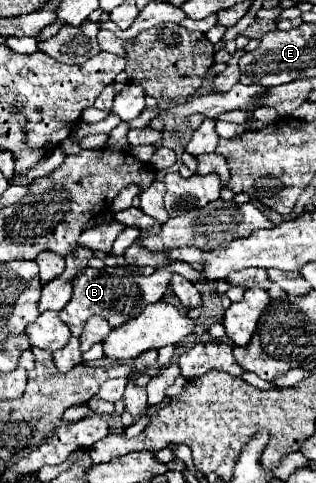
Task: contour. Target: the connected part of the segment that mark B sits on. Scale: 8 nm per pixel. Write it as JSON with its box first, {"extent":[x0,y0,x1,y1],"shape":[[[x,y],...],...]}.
{"extent":[58,262,204,337],"shape":[[[186,262],[166,265],[166,267],[158,269],[156,273],[152,273],[148,277],[130,273],[124,267],[110,267],[110,273],[86,267],[72,281],[74,283],[74,295],[72,295],[70,303],[58,315],[70,327],[74,337],[82,335],[86,319],[90,319],[92,315],[102,315],[110,323],[110,327],[120,327],[126,321],[138,317],[138,313],[142,313],[146,305],[152,305],[152,303],[156,303],[156,301],[160,301],[164,297],[164,293],[168,291],[168,285],[170,285],[170,275],[181,275],[191,282],[204,278],[202,273],[192,269]]]}

